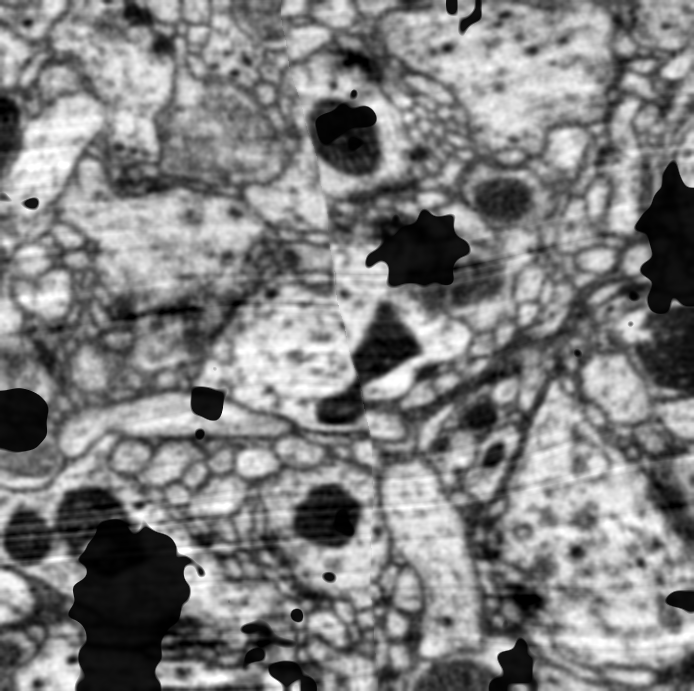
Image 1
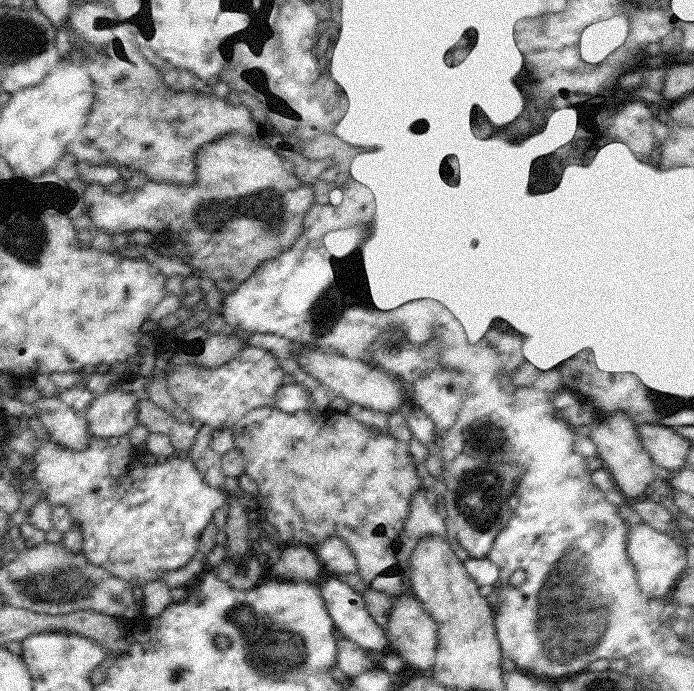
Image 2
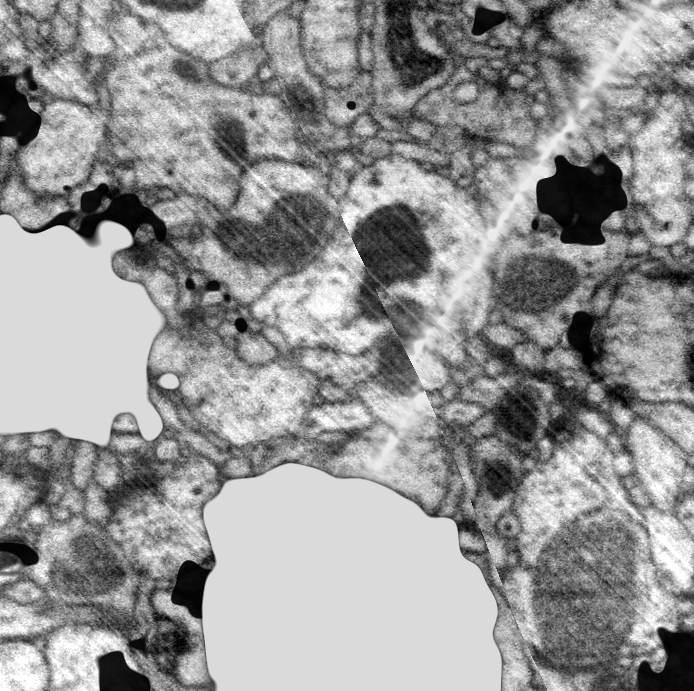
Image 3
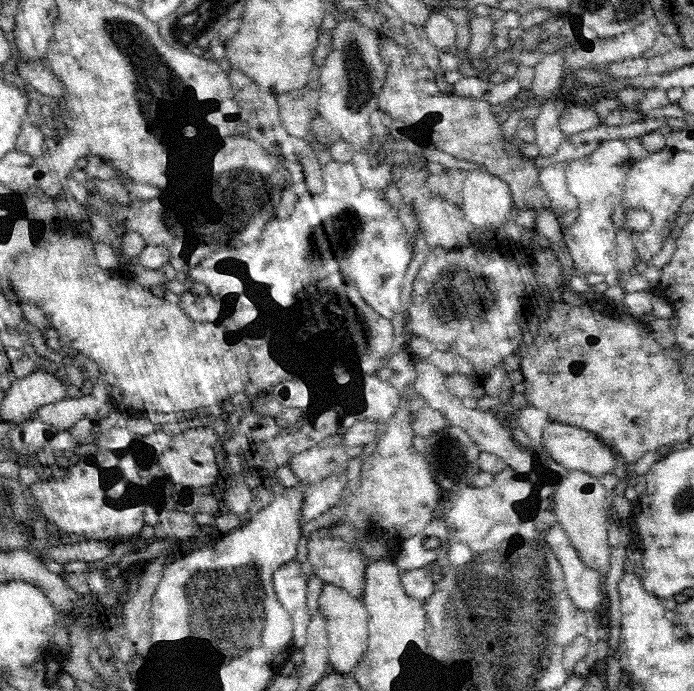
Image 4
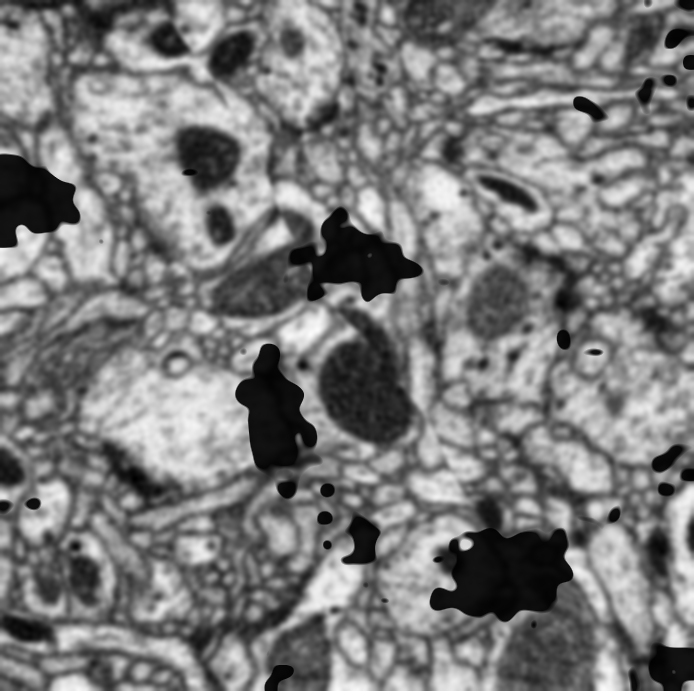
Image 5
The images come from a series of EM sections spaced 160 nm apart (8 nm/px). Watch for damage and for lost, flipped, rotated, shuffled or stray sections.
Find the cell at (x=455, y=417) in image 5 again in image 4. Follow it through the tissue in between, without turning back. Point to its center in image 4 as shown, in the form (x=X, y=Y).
(x=488, y=432)

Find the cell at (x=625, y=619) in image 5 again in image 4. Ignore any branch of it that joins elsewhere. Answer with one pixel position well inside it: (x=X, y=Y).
(x=580, y=500)

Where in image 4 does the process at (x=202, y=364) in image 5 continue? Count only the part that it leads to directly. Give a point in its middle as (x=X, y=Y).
(x=152, y=357)

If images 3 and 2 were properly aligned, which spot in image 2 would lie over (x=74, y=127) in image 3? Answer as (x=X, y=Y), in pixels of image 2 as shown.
(x=35, y=118)

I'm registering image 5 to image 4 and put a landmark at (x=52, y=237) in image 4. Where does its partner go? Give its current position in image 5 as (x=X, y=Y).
(x=90, y=323)

